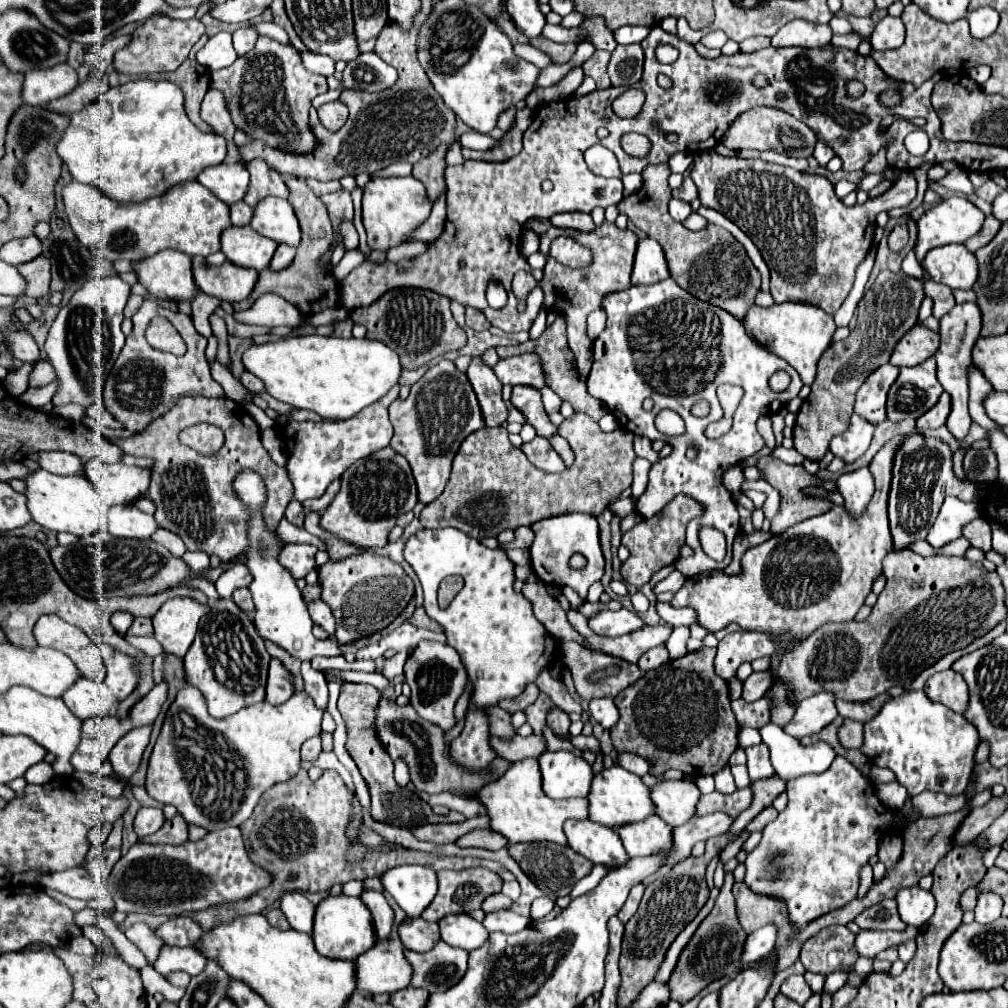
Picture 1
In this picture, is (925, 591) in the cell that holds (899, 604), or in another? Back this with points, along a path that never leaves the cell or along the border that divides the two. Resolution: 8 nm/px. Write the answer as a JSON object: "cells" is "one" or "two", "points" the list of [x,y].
{"cells":"one","points":[[913,601]]}

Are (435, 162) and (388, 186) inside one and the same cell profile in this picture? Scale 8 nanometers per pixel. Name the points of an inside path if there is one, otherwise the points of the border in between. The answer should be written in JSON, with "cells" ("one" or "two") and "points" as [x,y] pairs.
{"cells":"two","points":[[412,175],[416,179],[418,179],[418,181],[421,181],[424,184],[424,187],[426,188],[428,194],[428,199],[433,204]]}

